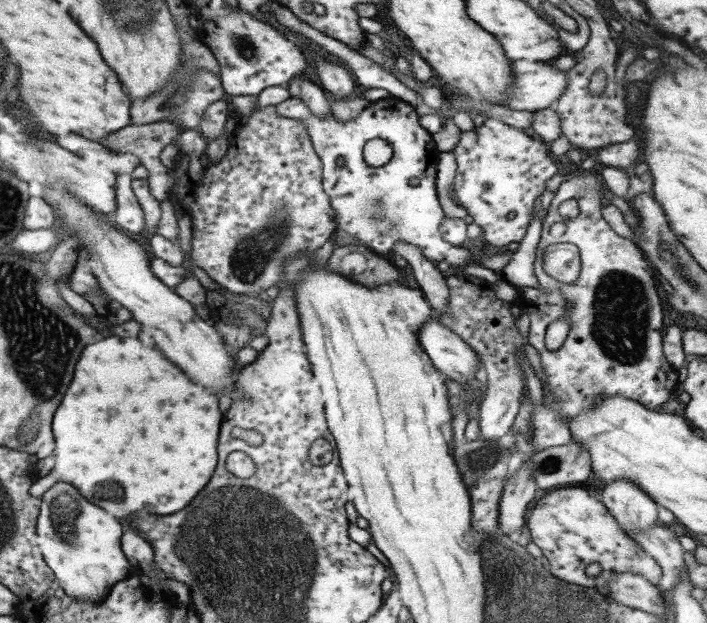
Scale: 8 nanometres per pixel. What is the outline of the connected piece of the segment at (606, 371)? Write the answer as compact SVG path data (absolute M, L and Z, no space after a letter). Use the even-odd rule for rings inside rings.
M579 167L573 174L573 179L564 181L555 192L555 198L541 222L542 234L534 259L534 274L542 289L514 286L518 290L518 296L512 304L520 306L522 312L528 314L530 318L528 342L540 354L543 376L547 378L545 384L551 390L551 393L543 390L545 402L551 410L555 410L563 418L585 413L600 399L614 395L635 400L646 409L654 411L664 402L673 402L677 385L684 374L673 367L663 353L664 300L660 297L660 289L657 288L659 287L657 272L645 259L634 239L618 235L602 217L600 182L596 174ZM571 198L578 202L580 212L576 218L567 219L558 213L558 206ZM554 243L572 243L579 248L581 271L576 282L562 283L544 272L542 268L544 249ZM566 300L574 304L572 310L565 310ZM554 320L566 320L569 322L570 330L562 346L556 351L549 351L544 345L544 335L547 326Z

